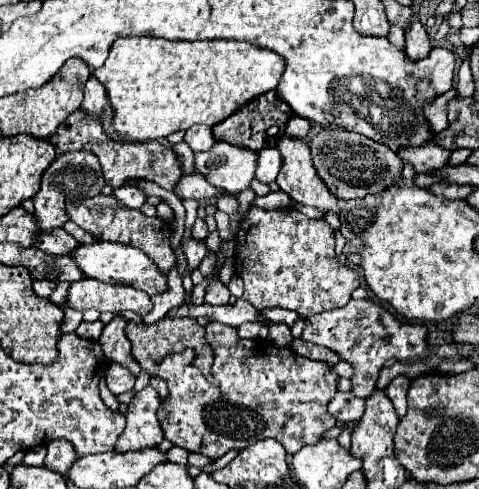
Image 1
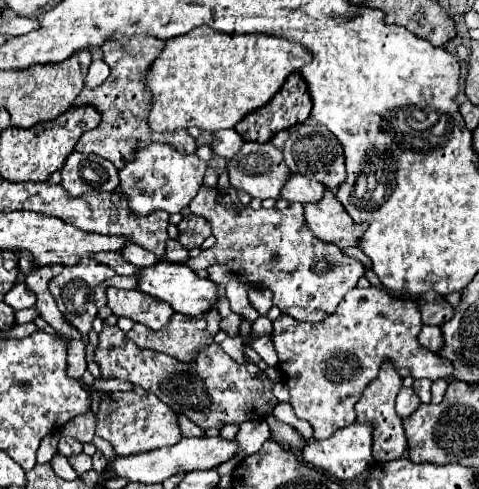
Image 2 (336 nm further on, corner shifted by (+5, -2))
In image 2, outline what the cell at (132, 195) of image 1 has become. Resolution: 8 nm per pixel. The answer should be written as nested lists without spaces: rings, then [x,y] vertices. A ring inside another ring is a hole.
[[[151,144],[141,148],[135,158],[123,170],[119,170],[121,192],[135,216],[149,216],[155,210],[165,210],[169,214],[181,212],[203,186],[205,170],[207,164],[201,162],[195,154],[183,154],[169,144]]]

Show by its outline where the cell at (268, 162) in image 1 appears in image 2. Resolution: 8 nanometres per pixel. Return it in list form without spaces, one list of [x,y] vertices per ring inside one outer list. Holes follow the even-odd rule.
[[[291,174],[289,180],[285,182],[285,186],[281,188],[279,198],[281,200],[289,200],[289,202],[317,202],[323,196],[325,186],[317,180],[311,180],[309,176],[303,174]]]

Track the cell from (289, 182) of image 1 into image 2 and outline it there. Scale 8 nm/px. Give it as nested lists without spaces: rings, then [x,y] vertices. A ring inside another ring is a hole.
[[[325,190],[319,202],[305,204],[305,224],[313,236],[339,248],[357,246],[357,240],[365,234],[365,224],[353,224],[331,190]]]

